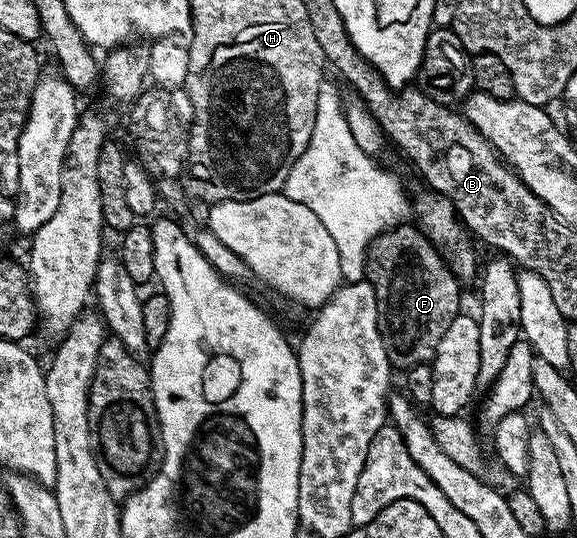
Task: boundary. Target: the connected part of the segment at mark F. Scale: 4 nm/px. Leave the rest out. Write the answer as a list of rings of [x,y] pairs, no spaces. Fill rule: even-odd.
[[[415,224],[394,226],[367,246],[365,280],[377,296],[381,340],[396,371],[406,372],[417,364],[430,363],[441,344],[441,336],[445,336],[445,328],[460,313],[460,279],[439,254],[440,247]]]

